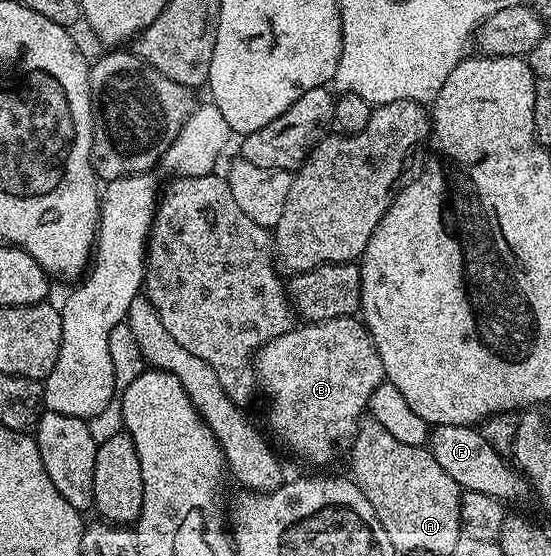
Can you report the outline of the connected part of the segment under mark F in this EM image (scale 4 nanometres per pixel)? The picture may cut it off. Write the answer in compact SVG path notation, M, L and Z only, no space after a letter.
M440 425L430 432L428 450L436 462L442 466L444 473L452 477L463 491L488 493L488 497L496 497L503 501L522 499L528 495L528 483L525 478L508 462L507 456L496 453L488 441L484 441L481 430L477 426Z

